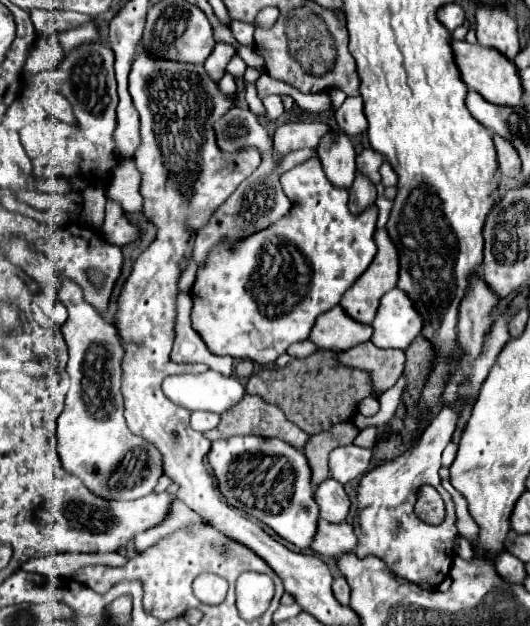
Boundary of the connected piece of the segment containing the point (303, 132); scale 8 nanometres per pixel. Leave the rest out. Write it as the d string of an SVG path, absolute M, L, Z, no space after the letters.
M287 122L275 126L275 152L285 154L297 148L315 148L319 144L319 138L327 132L329 126L323 122Z

